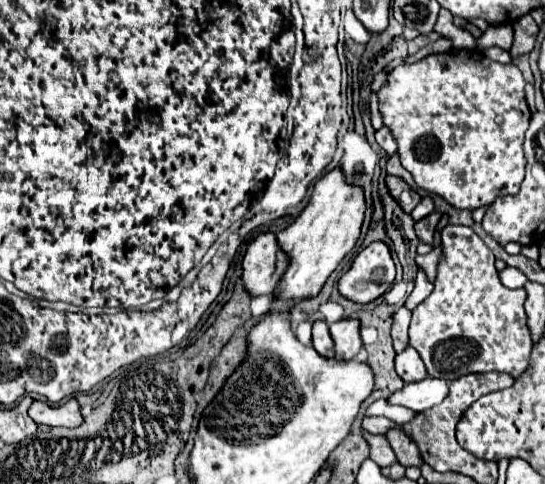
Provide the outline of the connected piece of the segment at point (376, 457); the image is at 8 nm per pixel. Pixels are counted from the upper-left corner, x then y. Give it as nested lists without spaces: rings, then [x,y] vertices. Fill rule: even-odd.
[[[368,434],[366,440],[370,444],[370,460],[376,462],[380,468],[392,466],[392,464],[398,462],[396,456],[394,456],[394,452],[392,452],[392,448],[390,448],[390,442],[386,440],[384,434],[378,434],[378,436]]]

